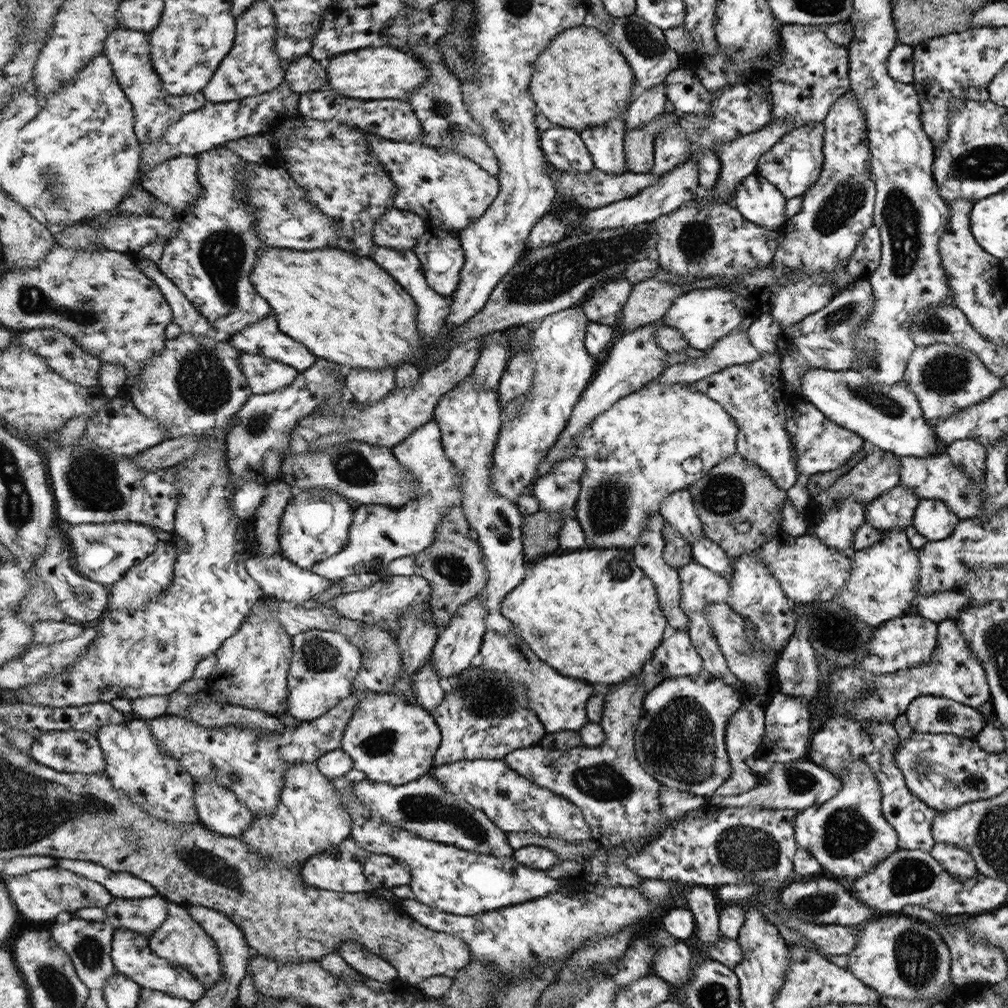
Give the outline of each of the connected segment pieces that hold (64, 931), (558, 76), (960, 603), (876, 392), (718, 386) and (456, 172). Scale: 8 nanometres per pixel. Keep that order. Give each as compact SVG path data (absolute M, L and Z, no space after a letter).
M73 916L67 923L62 923L62 920L55 921L49 926L49 931L60 947L66 948L66 952L74 959L74 966L77 966L78 974L91 990L105 989L110 978L118 973L113 959L117 931L110 922L91 921Z
M582 24L557 34L550 50L538 57L534 82L529 91L540 113L553 126L582 132L614 121L629 106L632 68L616 44L597 27Z
M940 591L925 594L922 598L917 599L914 604L910 605L906 614L920 615L939 623L948 619L955 620L961 609L967 604L966 594L955 591Z
M808 369L802 376L800 392L831 422L842 428L851 430L864 440L870 440L874 446L884 451L892 451L898 458L932 458L943 453L944 442L937 436L929 425L921 409L920 400L909 390L909 384L904 380L894 386L880 386L878 382L870 382L866 375L852 369L832 371L824 369Z
M764 354L759 360L752 363L733 365L729 368L716 371L694 383L684 384L692 386L720 403L725 410L738 422L740 432L737 438L737 454L746 460L746 463L758 464L762 471L766 471L769 477L788 492L799 480L805 480L800 476L801 470L798 466L797 449L793 446L792 435L786 429L786 404L784 404L784 382L781 380L782 359L772 354Z
M377 134L368 135L377 161L385 166L397 185L393 206L398 210L421 215L428 224L458 234L469 224L475 223L496 197L496 178L456 151L428 146L422 142L392 142Z

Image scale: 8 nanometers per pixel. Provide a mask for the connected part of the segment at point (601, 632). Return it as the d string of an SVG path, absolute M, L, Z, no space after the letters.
M632 548L576 549L546 557L506 596L501 613L518 628L518 635L540 660L550 664L562 676L586 680L590 685L612 686L634 678L652 658L654 650L666 640L669 618L661 609L656 583L634 562Z

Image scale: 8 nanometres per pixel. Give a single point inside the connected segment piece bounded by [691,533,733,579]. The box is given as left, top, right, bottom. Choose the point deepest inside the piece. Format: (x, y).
(705, 551)

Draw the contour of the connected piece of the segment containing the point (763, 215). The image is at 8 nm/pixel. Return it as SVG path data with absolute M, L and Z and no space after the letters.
M754 172L742 179L733 192L732 205L748 221L779 230L785 222L787 198L764 175Z

